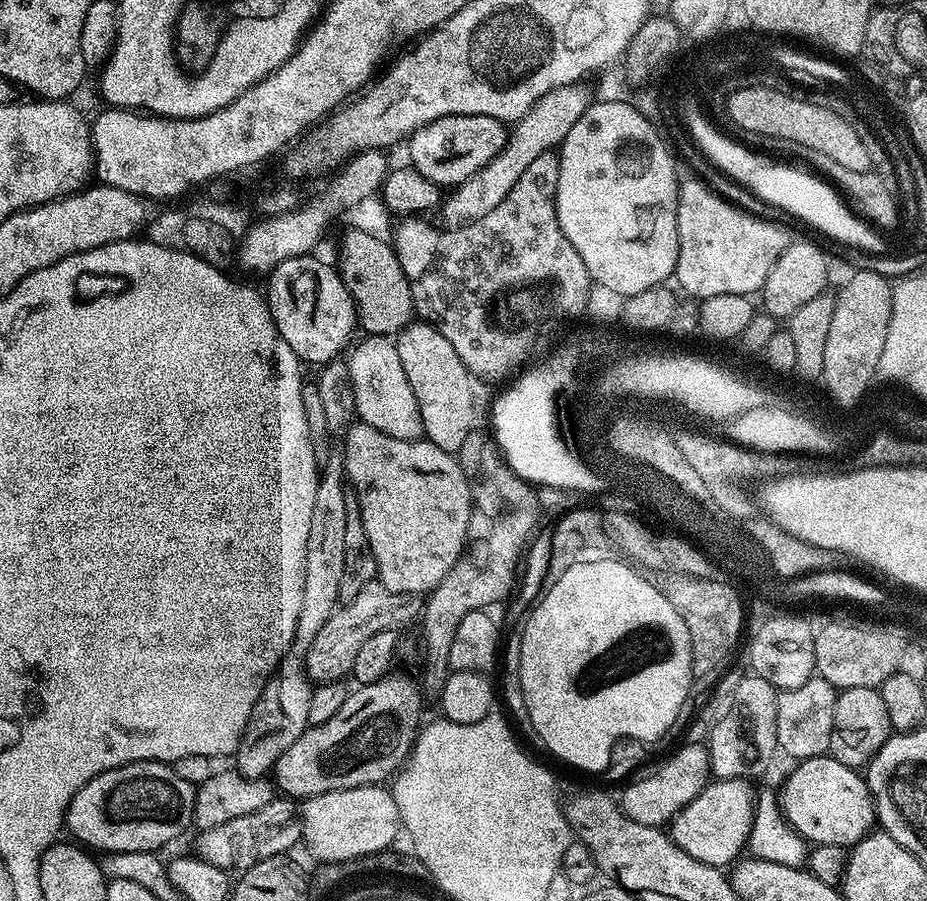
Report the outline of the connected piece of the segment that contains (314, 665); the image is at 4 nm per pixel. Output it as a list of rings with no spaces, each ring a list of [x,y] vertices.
[[[377,578],[358,592],[354,601],[341,605],[322,626],[305,657],[305,669],[310,680],[317,683],[333,683],[347,677],[353,668],[353,660],[366,638],[374,634],[395,631],[421,613],[422,602],[413,593],[386,590]]]

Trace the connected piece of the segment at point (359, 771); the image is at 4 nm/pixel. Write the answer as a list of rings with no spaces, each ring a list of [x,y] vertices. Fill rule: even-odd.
[[[389,674],[373,684],[359,685],[355,690],[349,691],[346,702],[342,702],[342,710],[338,710],[334,718],[305,728],[298,742],[294,742],[294,746],[290,746],[290,750],[286,750],[282,758],[278,758],[274,769],[275,787],[279,791],[281,788],[285,797],[303,802],[312,796],[334,790],[367,784],[383,785],[407,761],[412,746],[416,743],[418,729],[422,724],[420,704],[422,705],[421,689],[417,681],[415,684],[408,676]]]

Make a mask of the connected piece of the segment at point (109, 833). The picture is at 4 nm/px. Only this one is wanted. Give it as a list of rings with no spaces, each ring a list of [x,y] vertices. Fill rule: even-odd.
[[[143,760],[133,764],[123,764],[121,768],[111,768],[98,774],[74,798],[68,807],[67,831],[72,831],[77,841],[99,853],[144,851],[159,853],[163,844],[176,840],[187,828],[193,827],[192,815],[196,801],[196,788],[187,775],[176,773],[175,767],[160,764],[157,760]]]

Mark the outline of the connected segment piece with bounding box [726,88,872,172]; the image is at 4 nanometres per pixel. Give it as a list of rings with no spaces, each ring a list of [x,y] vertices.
[[[746,88],[733,93],[726,100],[728,116],[733,125],[742,130],[750,130],[759,136],[782,138],[790,142],[798,142],[802,146],[810,146],[810,150],[819,150],[834,162],[847,166],[849,170],[869,171],[872,168],[870,153],[858,138],[858,130],[846,122],[834,110],[826,110],[826,106],[814,106],[814,102],[803,101],[782,93],[777,88]]]

